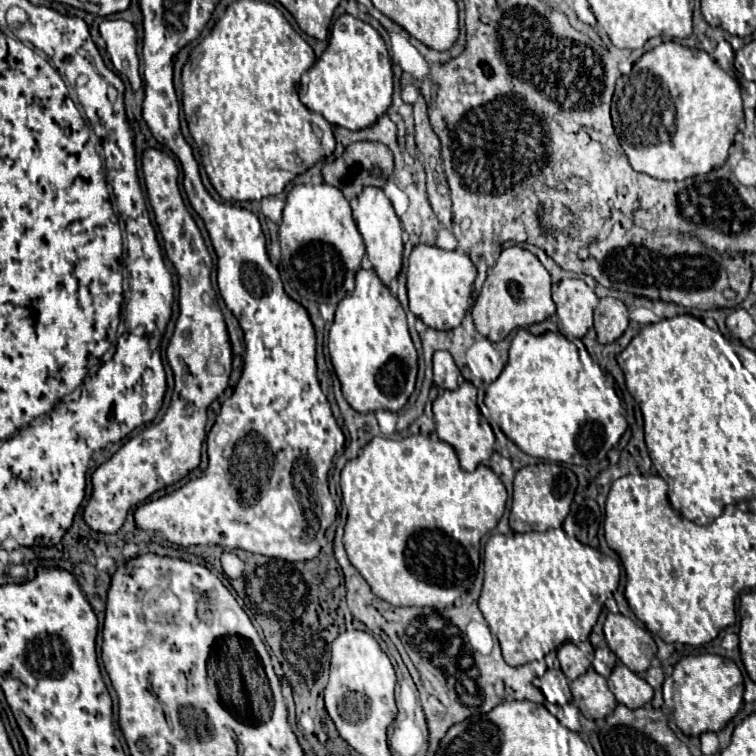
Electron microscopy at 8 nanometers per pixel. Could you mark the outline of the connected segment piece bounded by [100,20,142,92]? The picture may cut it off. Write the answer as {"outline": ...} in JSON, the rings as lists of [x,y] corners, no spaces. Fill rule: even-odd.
{"outline":[[[104,20],[100,22],[100,34],[106,42],[106,50],[114,68],[128,78],[132,90],[136,92],[142,86],[142,78],[134,26],[126,20]]]}

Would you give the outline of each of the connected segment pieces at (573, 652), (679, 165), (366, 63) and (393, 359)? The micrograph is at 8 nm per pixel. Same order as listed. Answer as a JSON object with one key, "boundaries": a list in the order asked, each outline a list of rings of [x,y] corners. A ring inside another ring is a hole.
{"boundaries":[[[[562,644],[558,648],[558,660],[568,680],[576,680],[590,668],[590,660],[584,656],[584,652],[576,644]]],[[[672,40],[662,42],[646,52],[634,64],[626,84],[616,90],[612,100],[612,120],[622,148],[636,172],[644,172],[658,180],[686,180],[690,176],[708,174],[726,162],[728,150],[738,132],[738,116],[742,116],[742,98],[738,82],[728,76],[704,50],[686,48]],[[644,74],[654,76],[662,88],[644,88]]],[[[342,14],[332,26],[326,52],[302,76],[298,92],[300,102],[308,110],[322,114],[332,126],[356,132],[376,124],[376,120],[392,106],[394,92],[392,60],[382,36],[370,24],[350,14]]],[[[360,270],[356,288],[338,304],[328,350],[342,394],[356,412],[400,412],[406,406],[416,384],[418,354],[398,298],[390,294],[374,270]]]]}

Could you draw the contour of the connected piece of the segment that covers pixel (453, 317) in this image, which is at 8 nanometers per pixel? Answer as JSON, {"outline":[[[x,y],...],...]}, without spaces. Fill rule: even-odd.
{"outline":[[[426,244],[416,246],[408,260],[410,312],[434,330],[458,328],[468,310],[468,298],[472,294],[474,278],[476,278],[476,268],[464,252],[458,250],[448,252],[438,246],[426,246]]]}

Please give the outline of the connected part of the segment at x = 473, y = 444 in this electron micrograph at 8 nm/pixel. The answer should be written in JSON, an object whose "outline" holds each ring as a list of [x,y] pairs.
{"outline":[[[464,382],[456,390],[444,390],[444,388],[436,387],[438,389],[438,396],[434,400],[436,432],[438,432],[440,440],[448,442],[456,450],[458,460],[460,460],[460,468],[466,472],[472,472],[478,464],[484,464],[490,460],[496,442],[490,424],[486,422],[486,418],[478,410],[477,389],[470,382]]]}

